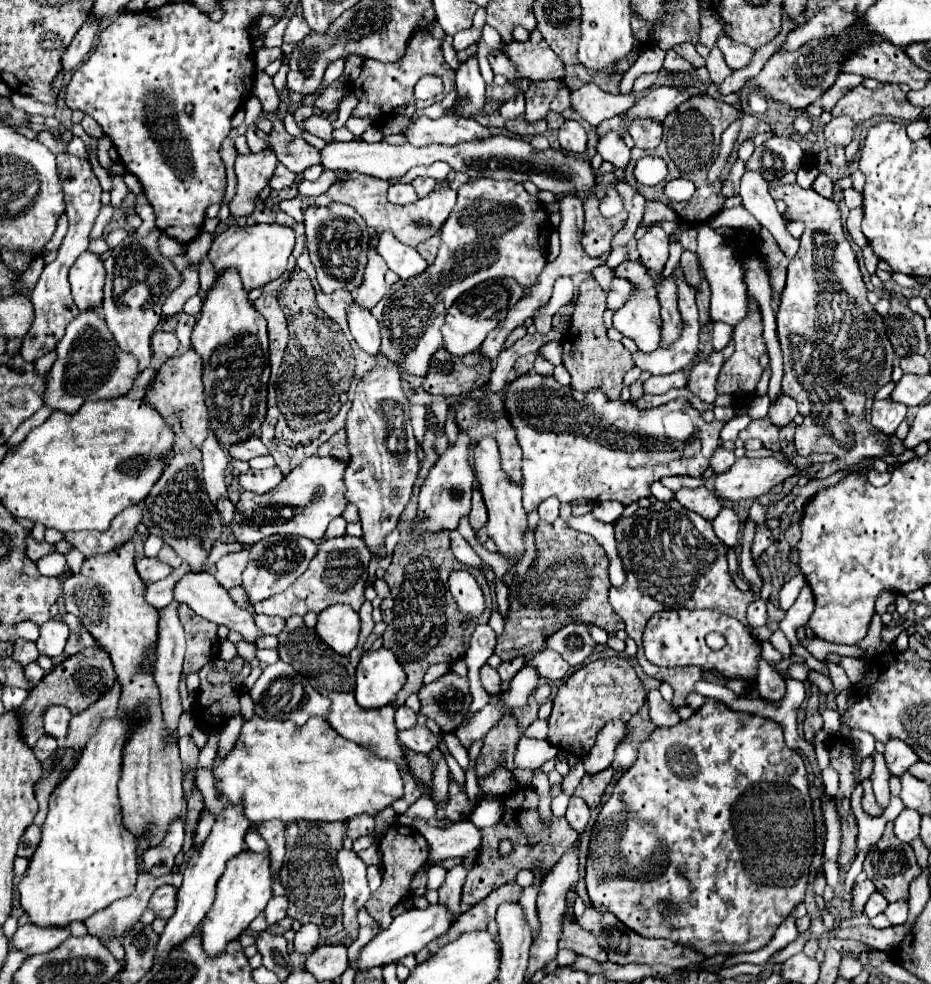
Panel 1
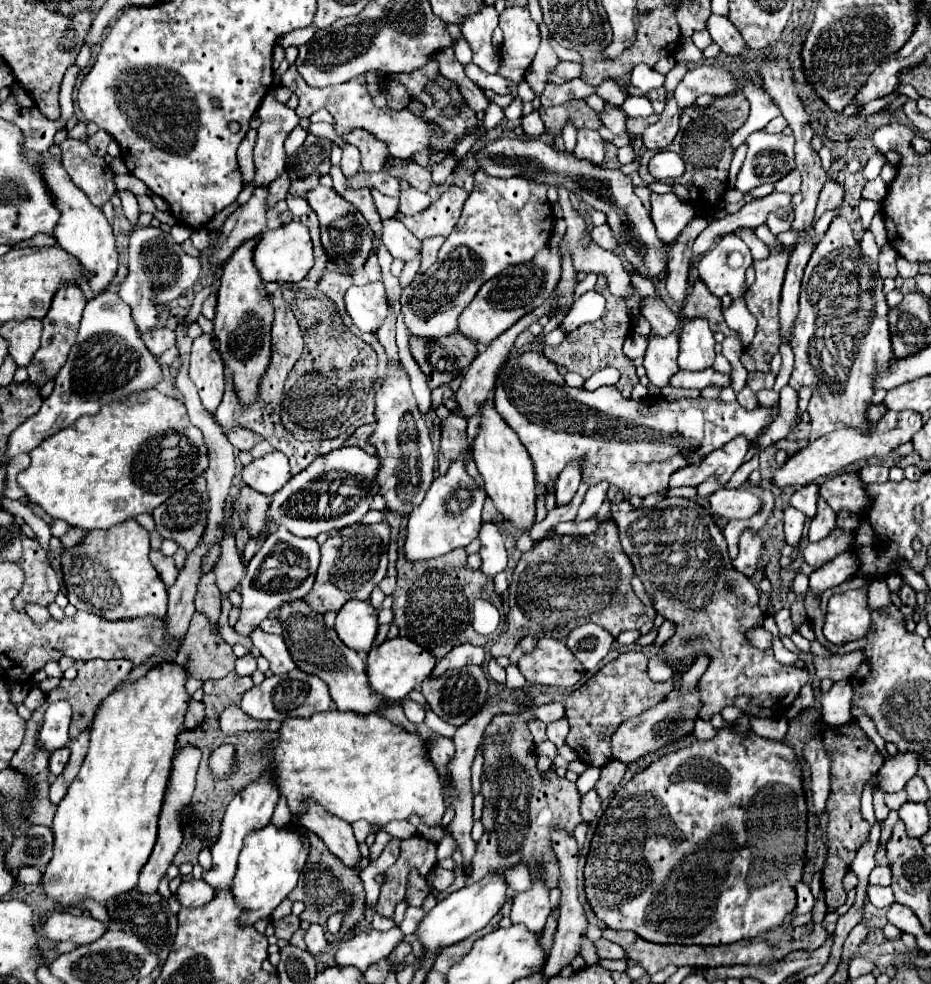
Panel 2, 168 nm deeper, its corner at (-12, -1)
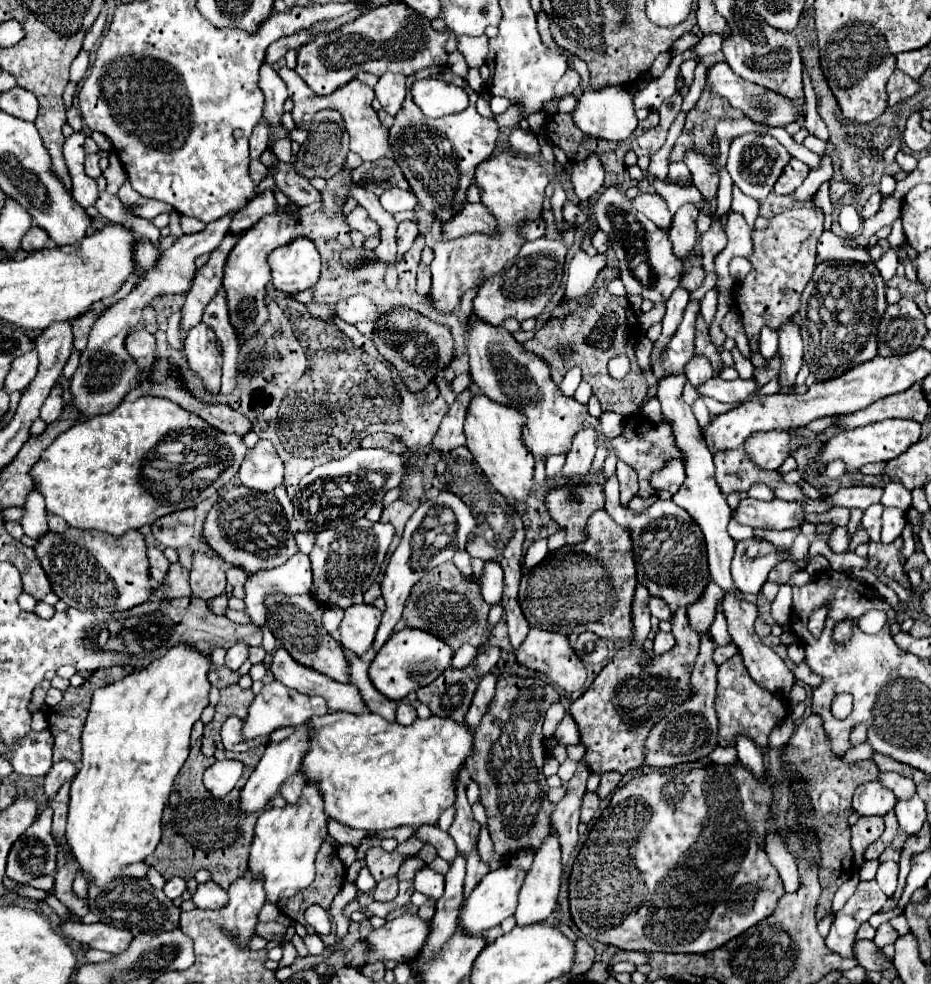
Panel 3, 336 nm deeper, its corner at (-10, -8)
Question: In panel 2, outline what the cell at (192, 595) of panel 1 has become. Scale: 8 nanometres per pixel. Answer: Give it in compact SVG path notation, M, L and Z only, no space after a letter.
M258 627L258 629L252 631L250 639L252 639L254 647L262 653L262 657L266 657L270 661L270 671L272 673L288 673L288 671L292 671L296 667L280 635L264 633Z

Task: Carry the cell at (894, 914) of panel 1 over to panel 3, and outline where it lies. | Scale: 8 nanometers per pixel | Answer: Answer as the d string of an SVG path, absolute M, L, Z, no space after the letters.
M884 922L884 924L878 926L874 942L876 942L876 948L884 948L886 944L894 944L896 938L898 938L898 932L888 922Z

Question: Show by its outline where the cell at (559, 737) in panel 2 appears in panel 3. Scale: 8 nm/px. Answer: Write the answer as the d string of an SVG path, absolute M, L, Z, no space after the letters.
M570 714L564 716L564 720L560 722L554 738L560 742L560 744L580 744L580 732L578 732L578 724L574 722L574 718Z

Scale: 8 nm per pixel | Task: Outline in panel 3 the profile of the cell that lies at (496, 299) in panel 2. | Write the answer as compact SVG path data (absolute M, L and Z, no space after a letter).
M538 238L534 242L524 242L518 256L510 260L502 272L490 276L490 280L480 286L478 296L474 298L474 314L494 326L500 326L504 318L516 318L518 322L536 318L560 286L566 252L568 248L562 238Z

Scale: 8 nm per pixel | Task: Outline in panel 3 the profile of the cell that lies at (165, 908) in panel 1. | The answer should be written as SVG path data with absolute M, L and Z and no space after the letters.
M206 882L206 884L200 884L196 894L192 896L194 904L198 908L208 908L208 910L218 910L218 908L224 908L226 906L226 890L220 888L218 884L214 882Z

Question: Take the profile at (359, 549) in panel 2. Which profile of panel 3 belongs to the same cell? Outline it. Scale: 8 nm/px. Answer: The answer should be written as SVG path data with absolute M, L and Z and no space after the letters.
M366 518L354 520L346 530L324 530L316 534L316 544L310 552L310 562L312 562L312 572L314 572L314 586L312 586L312 594L314 598L324 604L324 606L340 606L340 608L348 608L352 604L360 604L362 602L362 594L376 582L378 574L380 574L380 566L382 560L386 558L388 546L392 542L394 536L394 528L390 524L382 524L382 522L370 522Z

